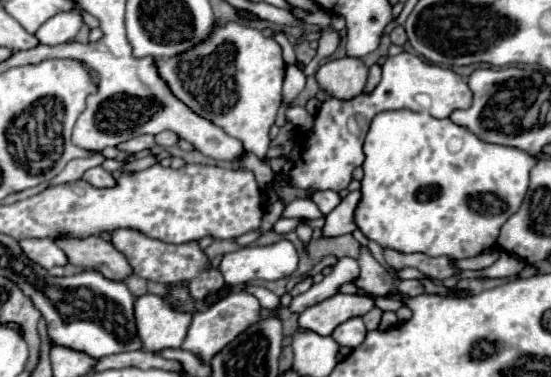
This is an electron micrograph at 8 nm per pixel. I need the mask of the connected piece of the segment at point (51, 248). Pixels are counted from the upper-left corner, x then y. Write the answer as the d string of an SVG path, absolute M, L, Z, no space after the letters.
M28 238L28 240L22 240L20 246L32 262L40 264L46 270L50 270L54 266L68 264L64 250L50 238Z

